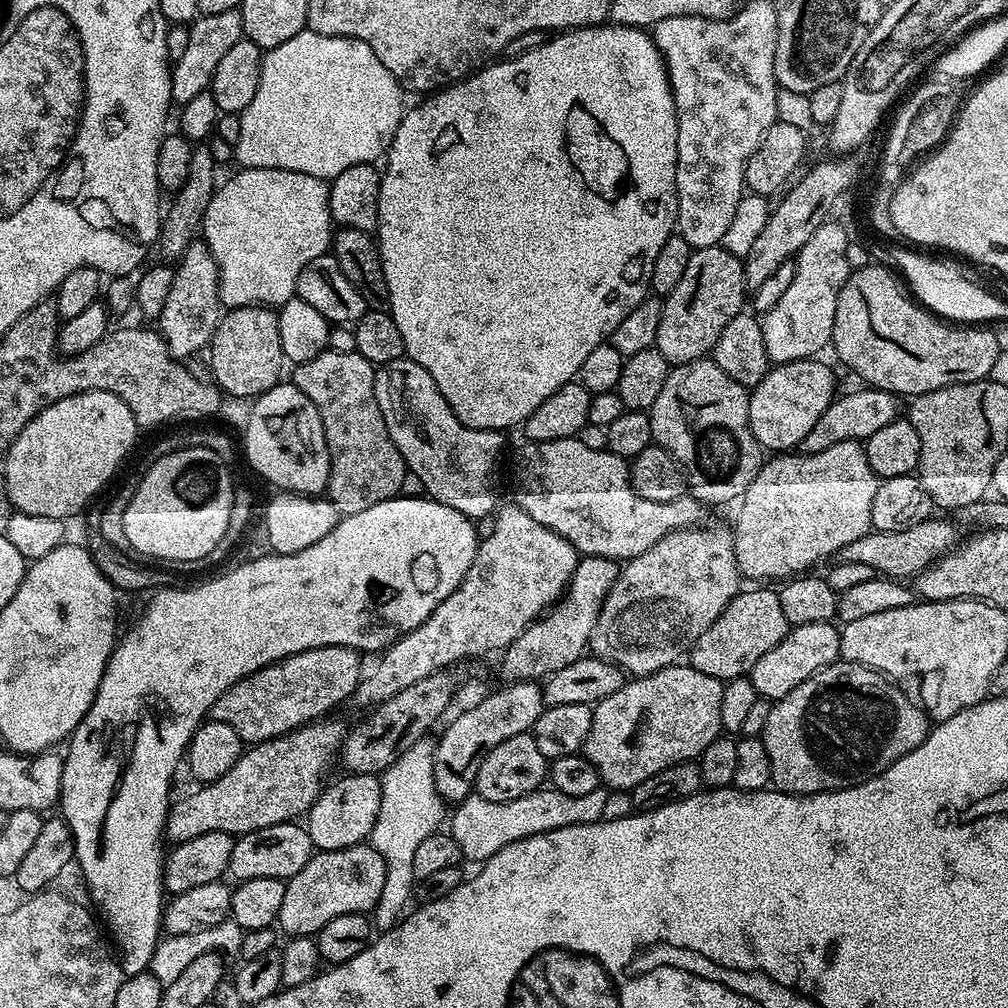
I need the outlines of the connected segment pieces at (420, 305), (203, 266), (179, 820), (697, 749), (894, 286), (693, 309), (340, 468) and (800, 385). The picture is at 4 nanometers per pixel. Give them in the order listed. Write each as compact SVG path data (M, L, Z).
M605 22L605 23L602 23L602 24L594 24L594 25L591 25L591 26L589 26L589 27L586 27L586 28L574 28L574 29L571 29L571 30L564 30L564 31L561 31L561 32L560 32L560 33L559 33L559 34L556 34L556 35L553 35L553 36L552 36L552 37L551 37L551 38L548 38L548 39L547 39L547 40L546 40L546 41L545 41L545 43L544 43L544 44L542 44L542 45L540 45L540 46L538 46L538 48L537 48L537 49L534 49L534 50L530 50L530 52L529 52L529 53L524 53L524 54L522 54L522 55L521 55L521 56L520 56L520 57L514 57L514 58L512 58L512 59L505 59L505 58L500 58L500 59L497 59L497 60L496 60L496 61L495 61L495 62L492 62L492 63L489 63L489 64L488 64L488 65L487 65L487 66L485 66L485 67L483 67L483 68L481 68L481 69L479 69L479 70L476 70L476 71L473 71L473 72L472 72L472 73L471 73L471 74L469 74L469 75L467 75L467 76L465 76L465 77L464 77L464 79L462 79L462 80L458 80L458 81L456 81L456 83L455 83L455 84L449 84L449 85L448 85L448 87L447 87L447 88L442 88L442 89L439 89L439 90L437 90L437 91L435 91L435 92L433 92L433 93L431 93L431 95L429 95L429 96L428 96L428 97L427 97L427 98L424 98L424 99L421 99L421 100L424 100L424 101L422 101L422 102L421 102L421 104L420 104L420 105L418 105L418 106L417 106L417 108L412 108L412 107L409 107L409 108L408 108L408 109L407 109L407 111L405 111L405 114L404 114L404 116L403 116L403 118L401 118L401 120L400 120L400 125L399 125L399 126L398 126L398 130L397 130L397 131L396 131L396 133L395 133L395 134L394 134L394 138L393 138L393 139L392 139L392 145L390 145L390 146L389 146L389 148L388 148L388 150L387 150L387 153L386 153L386 159L385 159L385 160L384 160L384 161L383 161L383 164L384 164L384 163L385 163L385 164L384 164L384 168L383 168L383 164L382 164L382 175L381 175L381 178L380 178L380 193L379 193L379 194L378 194L378 222L377 222L377 223L376 223L376 231L375 231L375 233L374 233L374 239L375 239L375 241L376 241L376 243L377 243L377 245L378 245L378 247L379 247L379 250L380 250L380 261L381 261L381 262L382 262L382 270L383 270L383 271L384 271L384 277L385 277L385 278L386 278L386 290L390 290L390 306L389 306L389 307L388 307L388 311L389 311L389 312L391 312L391 314L392 314L392 317L393 317L393 318L394 318L394 326L398 326L398 331L400 331L400 332L401 332L401 334L402 334L402 342L403 342L403 343L404 343L404 351L405 351L405 353L406 353L406 356L407 356L407 359L409 359L409 360L413 360L413 362L415 362L415 363L417 363L417 364L418 364L418 366L422 366L422 367L424 367L424 368L425 368L425 370L426 370L426 371L428 371L428 372L429 372L429 374L430 374L430 377L432 377L432 378L434 378L434 382L436 382L436 383L437 383L437 386L438 386L438 390L440 390L440 391L441 391L441 392L442 392L442 397L444 397L444 398L446 398L446 402L448 402L448 403L449 403L449 406L450 406L450 409L452 409L452 410L453 410L453 412L454 412L454 414L456 414L456 415L457 415L457 417L458 417L458 418L459 418L459 419L460 419L460 420L461 420L461 421L462 421L462 422L463 422L463 424L464 424L464 425L465 425L465 426L466 426L466 427L468 427L468 428L483 428L483 429L497 429L497 430L507 430L507 429L506 429L506 428L512 428L512 427L514 427L514 426L515 426L515 424L516 424L516 427L517 427L517 426L520 426L520 425L523 425L523 422L524 422L524 420L525 420L525 419L526 419L526 418L530 418L530 414L534 414L534 410L538 410L538 406L542 406L542 402L546 402L546 398L550 398L550 394L554 394L554 393L555 393L555 392L557 392L557 391L558 391L558 389L559 389L559 388L561 388L561 386L562 386L562 385L563 385L563 384L570 384L570 383L573 383L573 381L575 381L575 380L576 380L576 379L577 379L577 376L578 376L578 373L579 373L579 370L580 370L580 367L581 367L581 366L582 366L582 362L586 362L586 358L587 358L587 356L589 356L589 355L590 355L590 350L594 350L594 346L598 346L598 345L599 345L599 344L602 344L602 343L605 343L605 341L607 341L607 340L608 340L608 339L609 339L609 337L611 337L611 334L612 334L612 331L613 331L613 330L615 330L615 329L616 329L616 327L617 327L617 326L618 326L618 322L619 322L619 321L620 321L620 318L621 318L621 315L622 315L622 314L623 314L623 313L625 313L625 312L629 312L629 311L630 311L630 310L634 310L634 309L635 309L635 308L636 308L636 306L637 306L637 305L638 305L638 304L640 304L640 303L641 303L641 301L643 301L643 300L644 300L644 299L645 299L645 298L646 298L646 294L645 294L645 291L644 291L644 289L645 289L645 286L646 286L646 281L648 281L648 279L649 279L649 278L650 278L650 270L654 270L654 258L658 258L658 250L662 250L662 242L666 242L666 238L670 238L670 237L671 237L671 236L672 236L672 235L674 235L674 229L675 229L675 226L676 226L676 159L677 159L677 158L678 158L678 122L677 122L677 121L676 121L676 107L675 107L675 106L674 106L674 98L673 98L673 97L672 97L672 87L671 87L671 86L670 86L670 82L669 82L669 81L668 81L668 71L667 71L667 70L666 70L666 66L665 66L665 65L664 65L664 59L662 59L662 57L660 57L660 51L659 51L659 50L658 50L658 46L657 46L657 45L656 45L656 43L654 43L654 42L653 42L653 41L652 41L652 37L651 37L651 35L649 35L649 33L648 33L648 32L647 32L647 31L645 31L645 29L643 29L643 28L627 28L627 27L626 27L626 26L625 26L625 25L624 25L624 24L613 24L613 23L611 23L611 22Z
M193 242L186 254L175 265L170 282L170 295L158 321L158 331L163 336L168 352L175 360L187 361L187 356L209 347L212 335L222 315L220 302L220 271L208 245Z
M324 718L319 722L311 722L303 727L293 729L287 735L278 736L273 740L253 744L222 774L222 778L205 783L197 792L184 796L180 801L173 803L168 810L166 836L173 845L190 842L190 838L202 838L202 834L211 832L230 832L243 834L262 830L266 826L286 824L303 817L315 800L320 797L325 787L324 775L337 763L340 748L344 745L346 724L340 720Z
M677 662L672 667L663 668L649 676L637 676L629 679L617 692L610 694L610 698L602 698L594 705L592 721L590 722L590 734L586 738L582 749L583 755L587 756L589 762L598 770L601 781L612 790L615 790L615 788L625 788L625 790L637 788L639 784L646 782L646 778L654 778L654 774L658 774L670 766L695 761L702 754L702 750L706 750L706 746L710 746L710 742L714 742L714 738L721 735L720 719L722 718L724 686L725 681L718 678L710 678L710 674L702 674L702 670L694 670L684 662Z
M872 262L868 267L853 271L847 282L842 286L842 290L838 294L838 308L834 310L834 330L832 331L831 351L836 351L836 356L853 372L856 376L861 376L865 385L881 388L887 392L893 392L897 398L911 398L913 396L921 396L930 390L938 390L946 386L954 386L955 384L965 384L966 382L978 382L979 380L989 379L991 367L994 366L995 359L1000 354L1002 341L991 332L988 326L961 326L959 323L945 322L943 319L937 318L928 309L921 306L906 291L905 285L901 283L895 276L884 268L879 268L876 262Z
M720 244L695 249L681 281L663 299L654 347L673 367L703 359L711 353L724 326L743 311L747 290L740 258Z
M326 350L318 354L318 358L310 358L310 362L295 365L291 371L291 383L302 390L302 394L306 394L310 402L314 402L314 410L318 410L318 418L322 418L322 430L326 434L326 446L332 463L326 496L341 516L359 514L370 506L378 506L378 502L386 502L401 495L406 467L402 454L398 452L398 447L391 441L390 433L386 430L385 419L382 418L382 411L375 397L377 369L372 363L355 351Z
M820 358L795 360L789 364L769 367L765 377L751 389L748 397L750 406L750 430L761 446L772 454L784 454L795 449L810 434L810 429L822 410L830 406L837 395L836 376L820 361Z

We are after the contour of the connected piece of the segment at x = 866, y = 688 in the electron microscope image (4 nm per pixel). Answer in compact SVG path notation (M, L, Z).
M843 658L837 660L835 664L818 670L813 676L806 678L806 682L794 686L794 690L790 690L790 694L786 694L782 699L773 703L770 718L766 718L766 726L762 733L762 739L766 746L766 758L770 758L771 787L777 792L789 792L792 796L812 796L816 792L837 792L839 788L853 788L855 784L865 784L870 778L882 774L882 770L886 770L894 762L898 762L898 758L902 758L906 754L910 754L910 750L922 746L922 742L930 731L928 714L911 695L904 696L904 692L903 687L897 686L878 670L855 664Z

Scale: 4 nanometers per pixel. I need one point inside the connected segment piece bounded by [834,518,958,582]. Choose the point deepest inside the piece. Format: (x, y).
(896, 555)

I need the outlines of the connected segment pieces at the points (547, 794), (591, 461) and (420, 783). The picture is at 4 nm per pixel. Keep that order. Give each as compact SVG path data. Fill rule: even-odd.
M541 786L536 791L510 802L490 802L473 794L459 801L453 807L456 808L453 812L451 809L450 835L454 842L458 842L458 850L465 861L483 862L510 846L510 842L518 842L534 834L546 834L562 826L593 824L605 819L608 795L609 789L604 786L590 790L590 794L562 794L551 786Z
M579 438L524 442L512 460L512 480L516 483L515 503L534 522L542 522L566 538L580 556L627 562L646 554L666 534L705 523L705 505L691 494L670 502L650 502L634 490L625 457L607 450L589 450Z
M431 739L419 740L406 754L402 754L380 776L382 806L378 810L378 822L370 843L386 862L386 886L382 886L382 898L378 898L374 909L374 924L377 929L387 930L405 915L408 899L414 896L417 883L414 874L414 853L418 845L441 827L446 820L446 801L436 791L434 780L434 744Z

